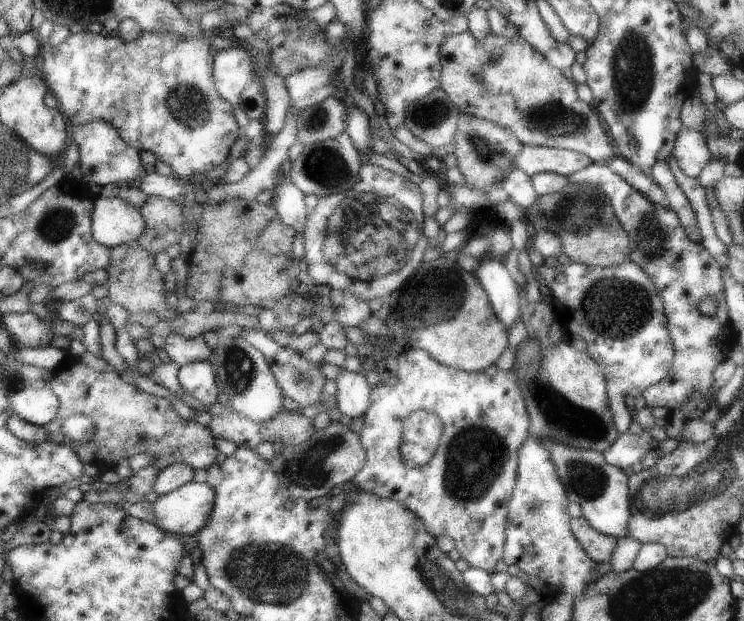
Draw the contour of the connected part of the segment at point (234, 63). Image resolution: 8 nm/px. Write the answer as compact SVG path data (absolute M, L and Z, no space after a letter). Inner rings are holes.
M230 47L214 56L214 76L218 92L230 104L238 106L246 84L252 80L252 58L244 47Z

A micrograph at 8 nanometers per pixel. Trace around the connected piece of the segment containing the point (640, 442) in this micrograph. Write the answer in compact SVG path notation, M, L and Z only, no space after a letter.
M641 431L637 435L622 433L609 450L603 452L603 455L611 465L624 469L640 462L640 459L654 448L656 440L648 431Z

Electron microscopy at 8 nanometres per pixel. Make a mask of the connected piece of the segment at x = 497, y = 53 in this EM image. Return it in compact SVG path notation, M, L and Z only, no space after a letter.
M469 31L449 36L441 47L441 89L464 115L488 119L509 128L524 146L568 149L588 156L592 163L607 165L614 157L615 148L600 124L598 114L576 96L576 83L568 82L560 70L556 70L529 41L517 34L510 38L499 37L492 32L478 39Z

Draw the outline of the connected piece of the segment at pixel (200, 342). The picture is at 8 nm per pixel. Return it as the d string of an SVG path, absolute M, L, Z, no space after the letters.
M166 334L163 349L180 367L194 361L208 361L214 351L208 347L203 335L186 338L182 335Z

